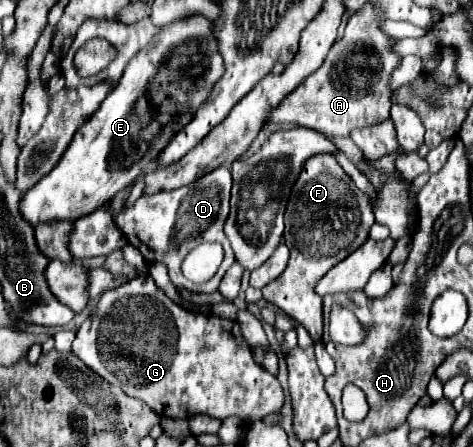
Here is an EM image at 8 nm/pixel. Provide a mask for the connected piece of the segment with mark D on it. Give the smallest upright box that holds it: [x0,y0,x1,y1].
[110,167,234,293]

